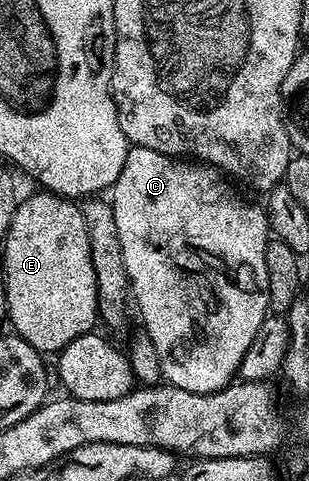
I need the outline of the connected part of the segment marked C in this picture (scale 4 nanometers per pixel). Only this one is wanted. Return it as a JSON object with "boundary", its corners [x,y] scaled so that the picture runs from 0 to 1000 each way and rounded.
{"boundary":[[[427,306],[414,314],[405,345],[379,378],[353,399],[366,453],[379,453],[379,489],[392,493],[392,520],[405,528],[405,561],[424,582],[421,613],[434,630],[437,624],[450,630],[450,657],[463,663],[460,688],[492,707],[518,744],[524,788],[563,807],[612,811],[654,823],[709,815],[764,788],[780,753],[793,744],[793,728],[806,728],[806,711],[819,711],[819,694],[832,694],[832,678],[845,678],[845,669],[871,653],[871,561],[858,561],[858,520],[871,505],[864,443],[841,426],[835,432],[832,426],[761,407],[748,389],[751,376],[680,341],[537,324],[479,308]]]}

